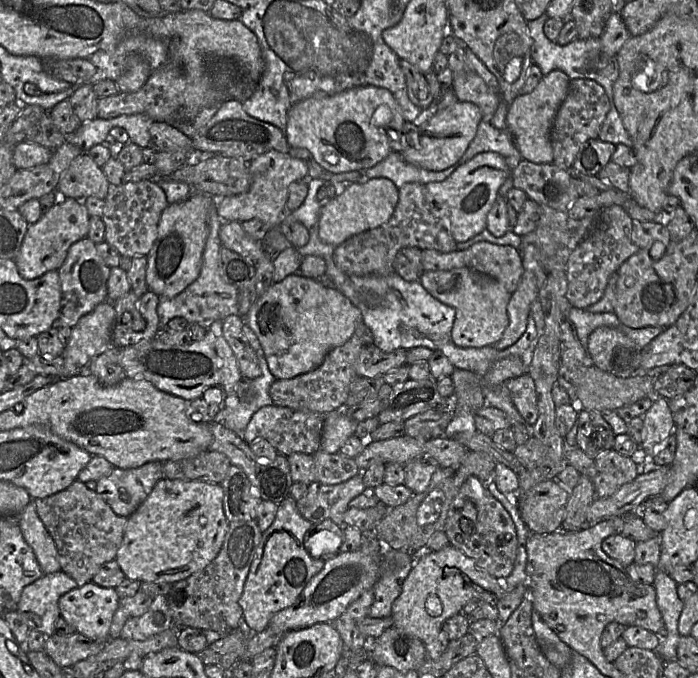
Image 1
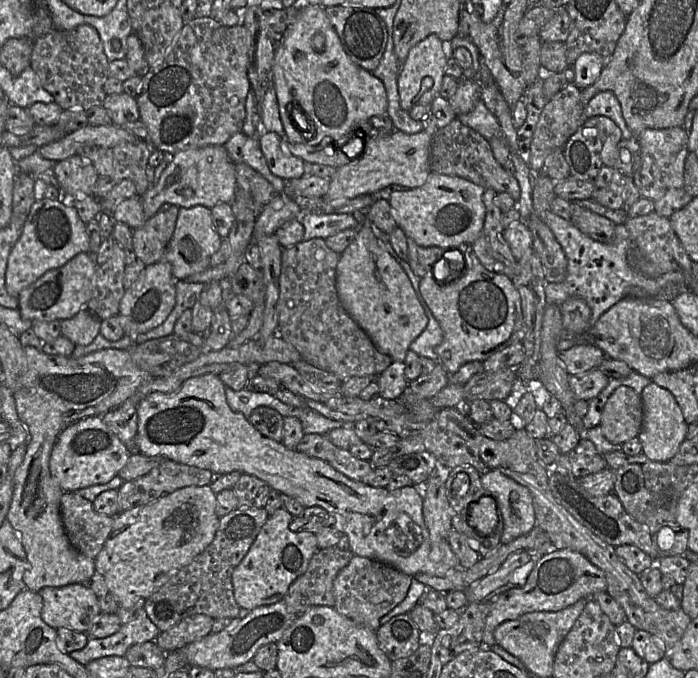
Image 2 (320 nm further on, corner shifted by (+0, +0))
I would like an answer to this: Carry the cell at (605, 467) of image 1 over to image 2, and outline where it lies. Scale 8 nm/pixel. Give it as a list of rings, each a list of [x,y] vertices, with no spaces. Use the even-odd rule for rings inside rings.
[[[582,438],[568,456],[571,463],[571,475],[576,479],[598,473],[607,468],[605,458],[587,438]]]

